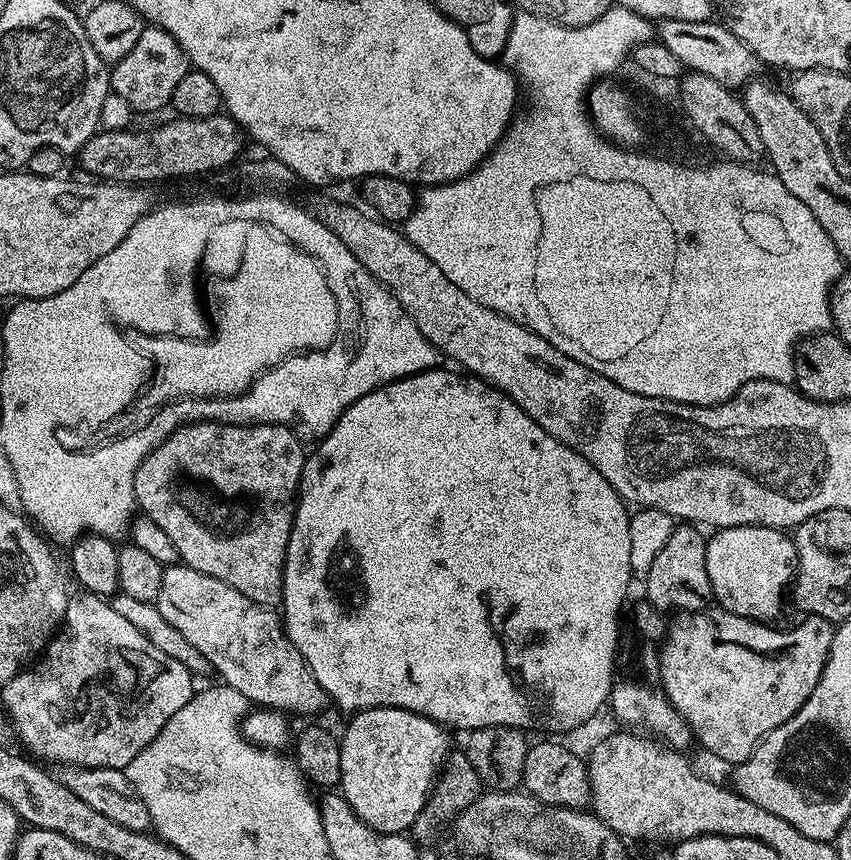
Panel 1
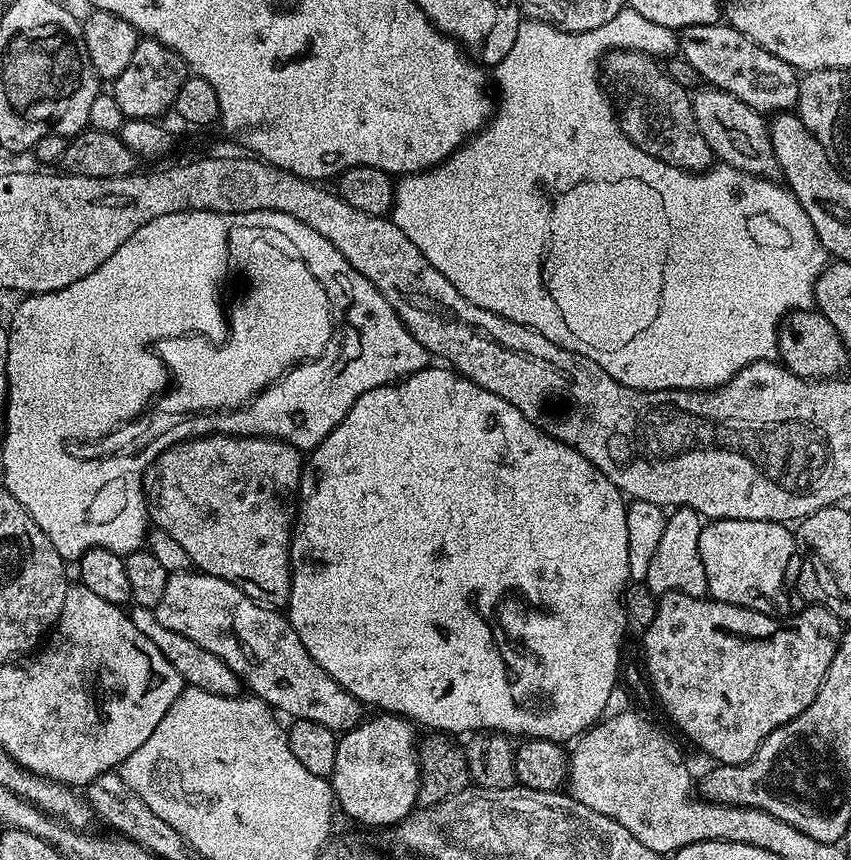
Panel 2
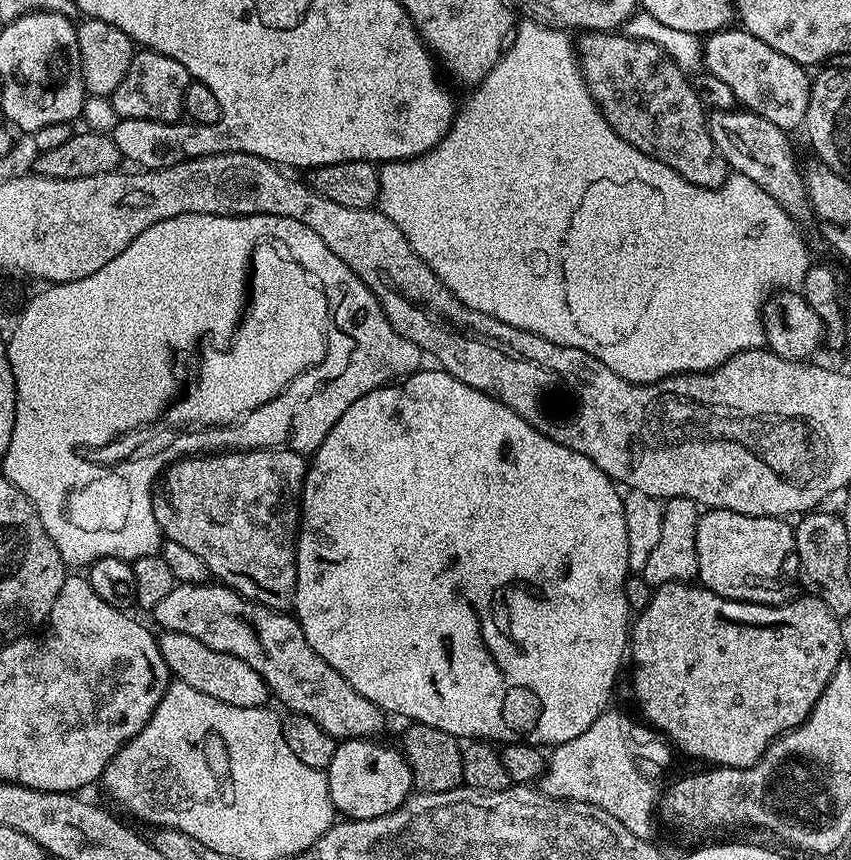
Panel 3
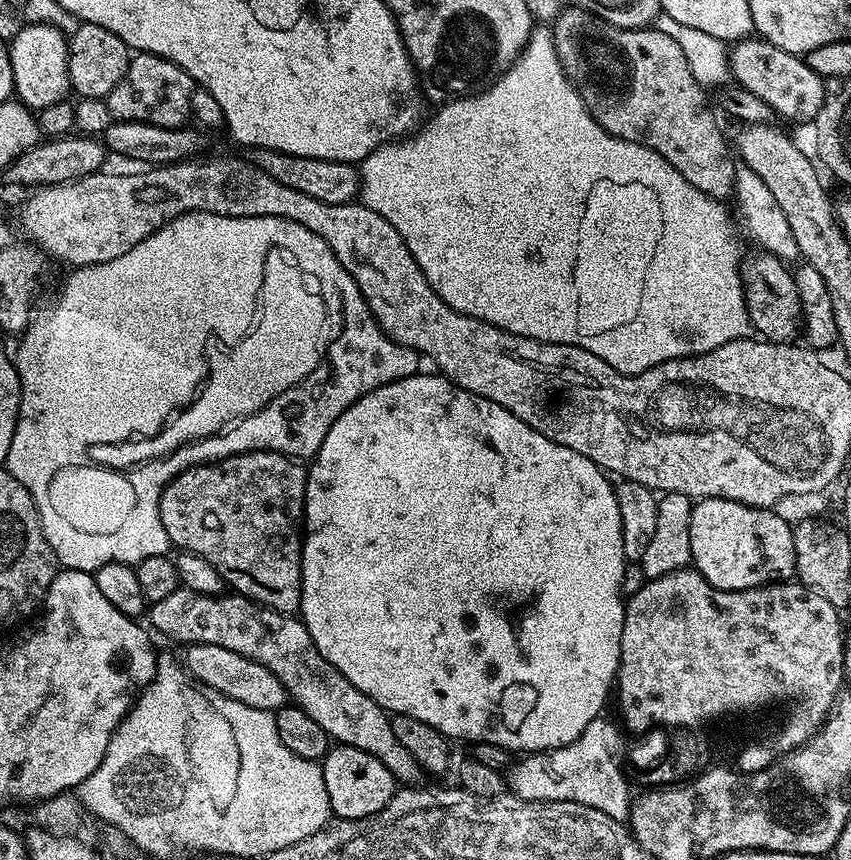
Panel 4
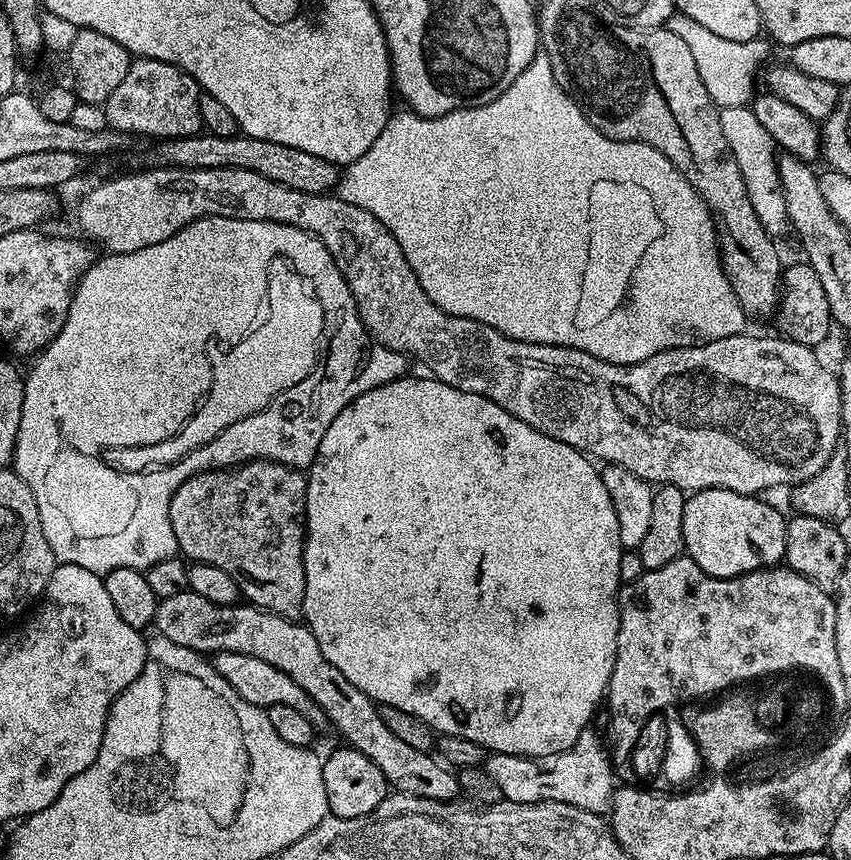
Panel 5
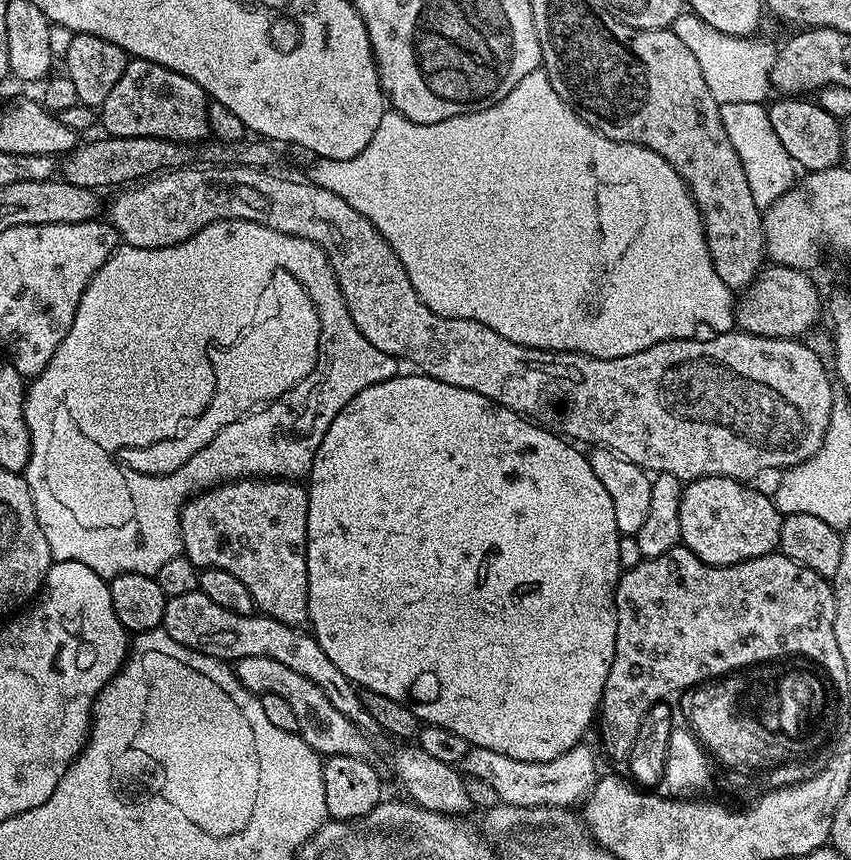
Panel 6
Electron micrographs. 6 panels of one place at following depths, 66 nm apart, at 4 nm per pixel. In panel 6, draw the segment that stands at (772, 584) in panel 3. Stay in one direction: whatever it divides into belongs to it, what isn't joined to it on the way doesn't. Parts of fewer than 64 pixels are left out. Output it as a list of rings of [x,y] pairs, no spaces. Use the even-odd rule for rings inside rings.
[[[703,476],[687,481],[680,503],[680,538],[683,547],[702,558],[702,562],[714,566],[730,566],[777,551],[782,513],[776,508],[775,499],[769,493],[767,496],[764,492],[755,492],[752,487],[751,483],[725,476]]]

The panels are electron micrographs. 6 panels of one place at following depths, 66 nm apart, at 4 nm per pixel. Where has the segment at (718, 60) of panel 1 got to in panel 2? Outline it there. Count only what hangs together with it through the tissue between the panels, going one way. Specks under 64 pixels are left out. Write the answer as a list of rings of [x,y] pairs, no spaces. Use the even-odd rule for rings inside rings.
[[[726,22],[690,26],[678,36],[678,52],[694,70],[698,70],[701,81],[713,88],[734,94],[746,106],[761,114],[779,114],[798,105],[801,73],[782,58],[762,50],[750,38],[734,30]]]

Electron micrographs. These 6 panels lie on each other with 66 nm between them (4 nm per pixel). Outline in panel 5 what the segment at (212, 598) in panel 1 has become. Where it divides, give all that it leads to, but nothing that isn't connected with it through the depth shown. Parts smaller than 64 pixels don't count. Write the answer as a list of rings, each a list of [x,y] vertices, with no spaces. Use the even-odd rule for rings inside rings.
[[[186,591],[157,603],[154,628],[159,635],[170,638],[170,642],[178,646],[186,646],[201,654],[250,654],[250,658],[262,658],[262,662],[270,662],[270,666],[294,678],[294,682],[302,686],[302,690],[306,690],[306,694],[310,694],[313,702],[324,711],[325,721],[340,731],[343,743],[366,754],[366,758],[382,770],[389,789],[435,800],[455,800],[461,795],[457,773],[441,763],[432,752],[414,750],[414,746],[397,738],[386,722],[382,722],[376,701],[362,694],[362,690],[358,690],[358,686],[354,686],[354,682],[350,682],[346,674],[342,674],[342,670],[322,654],[322,646],[318,646],[318,638],[314,638],[307,624],[287,620],[247,602],[218,606]]]

